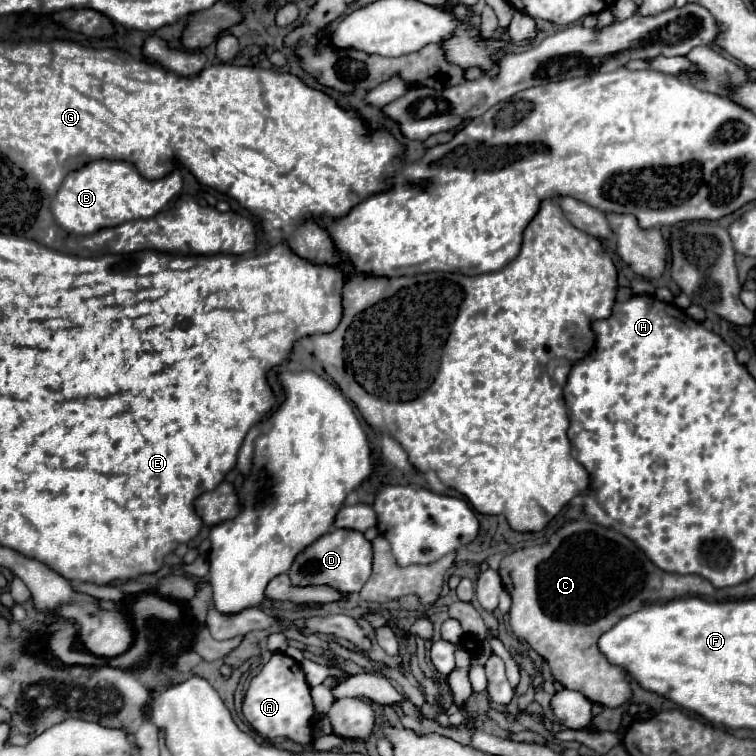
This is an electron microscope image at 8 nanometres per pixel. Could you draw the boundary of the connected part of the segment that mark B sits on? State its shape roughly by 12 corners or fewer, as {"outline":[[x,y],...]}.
{"outline":[[103,158],[65,176],[51,212],[93,234],[155,216],[183,178]]}

